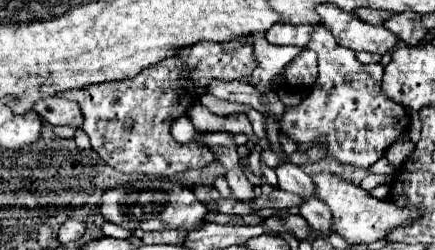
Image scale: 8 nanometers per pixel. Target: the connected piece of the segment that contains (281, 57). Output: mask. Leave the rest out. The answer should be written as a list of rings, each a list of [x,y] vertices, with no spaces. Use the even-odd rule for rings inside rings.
[[[249,35],[243,37],[243,41],[251,41],[255,45],[255,57],[259,61],[257,69],[253,71],[253,83],[259,91],[273,91],[271,81],[279,75],[279,71],[293,61],[293,57],[297,57],[303,49],[299,47],[277,47],[271,45],[263,35]]]

